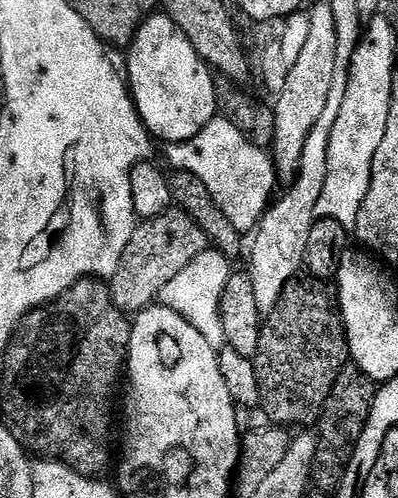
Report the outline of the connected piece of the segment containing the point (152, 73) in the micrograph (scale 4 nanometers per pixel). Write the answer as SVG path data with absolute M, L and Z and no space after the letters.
M148 17L135 32L126 53L125 80L139 120L152 138L159 140L160 137L170 143L192 141L217 116L219 108L213 71L204 64L171 17Z

